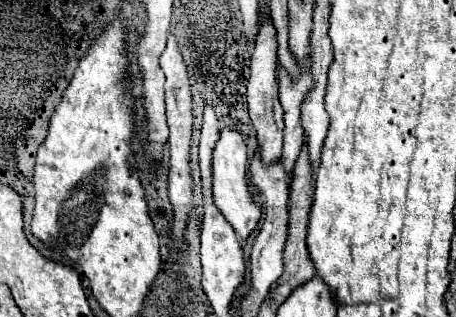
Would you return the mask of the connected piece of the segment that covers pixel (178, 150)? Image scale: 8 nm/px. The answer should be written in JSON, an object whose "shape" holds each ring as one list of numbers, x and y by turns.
{"shape":[[168,37,166,51,160,57,160,67,166,75,166,115,168,115,168,127,170,127,170,175,168,175,168,193,170,193,170,203,174,207,174,225,172,233,180,241,188,211,192,209,192,177,190,177,190,137,192,137,192,95,190,95,190,83,188,83,188,73,184,59,180,55,180,49,176,45,174,37]]}

